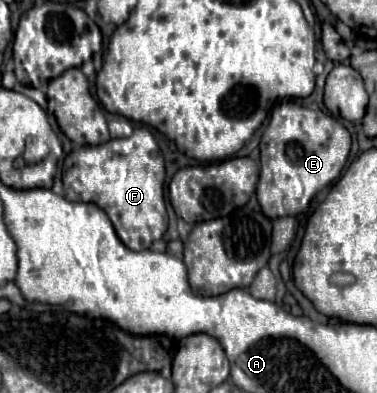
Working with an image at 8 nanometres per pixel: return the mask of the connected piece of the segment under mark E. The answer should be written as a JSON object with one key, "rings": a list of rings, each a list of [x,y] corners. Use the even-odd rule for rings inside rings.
{"rings":[[[294,102],[278,104],[260,140],[260,182],[256,188],[262,212],[268,218],[298,214],[310,200],[334,182],[350,154],[350,132],[330,114]]]}

